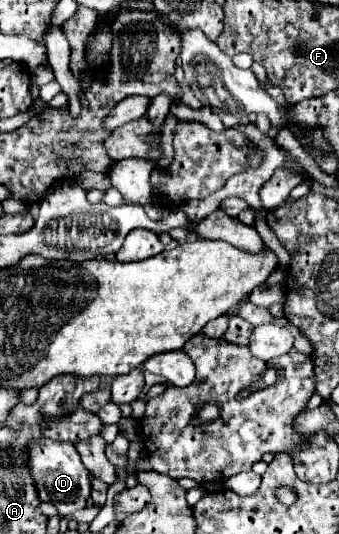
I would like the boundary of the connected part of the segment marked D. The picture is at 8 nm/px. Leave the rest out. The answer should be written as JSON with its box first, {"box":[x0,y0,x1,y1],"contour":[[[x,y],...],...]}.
{"box":[29,439,91,515],"contour":[[[53,439],[33,441],[33,445],[29,445],[29,471],[35,481],[39,499],[53,503],[61,515],[69,515],[87,505],[91,493],[91,481],[87,479],[87,469],[81,463],[81,457],[73,445]]]}

